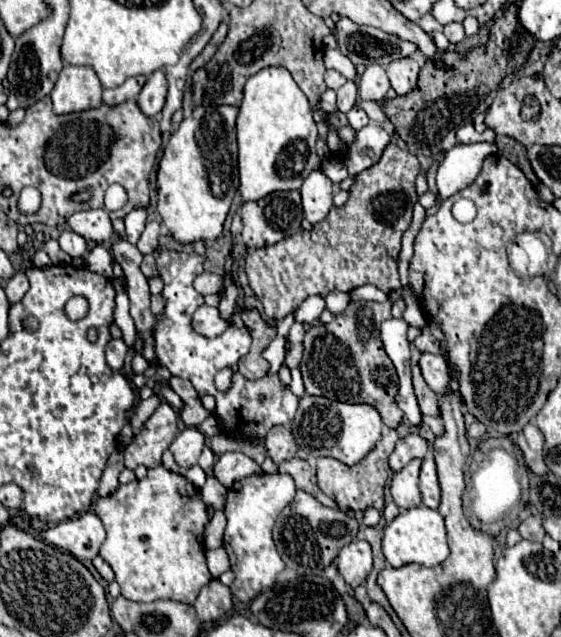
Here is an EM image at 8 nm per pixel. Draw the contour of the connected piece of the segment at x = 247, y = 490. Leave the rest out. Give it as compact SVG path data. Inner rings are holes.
M281 473L249 475L249 477L235 481L229 487L227 501L225 501L227 529L225 529L223 547L229 553L231 571L235 573L235 581L231 583L229 589L241 603L249 603L263 589L273 587L277 575L285 569L285 563L281 561L275 549L275 543L271 539L271 529L273 529L277 515L293 499L293 495L295 495L293 477L281 475Z

